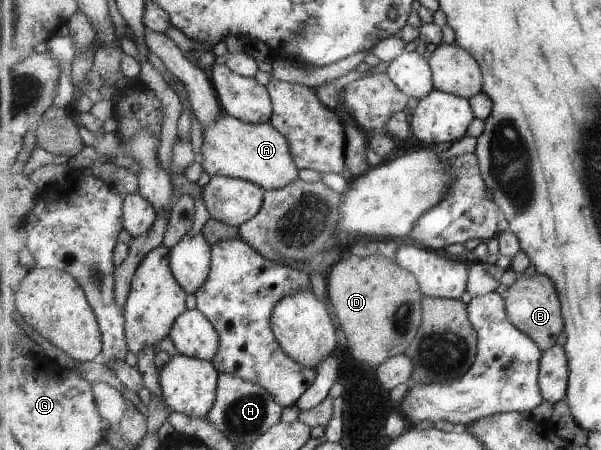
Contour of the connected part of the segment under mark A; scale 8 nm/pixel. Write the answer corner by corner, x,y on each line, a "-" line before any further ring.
224,111
217,121
202,132
200,162
209,177
227,176
253,181
265,190
280,189
299,179
289,141
273,125
245,123

